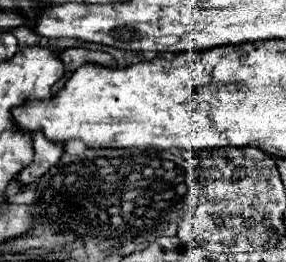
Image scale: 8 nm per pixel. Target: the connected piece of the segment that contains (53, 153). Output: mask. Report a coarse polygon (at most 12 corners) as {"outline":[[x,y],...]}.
{"outline":[[33,133],[35,159],[17,175],[21,185],[31,185],[59,161],[63,145]]}

